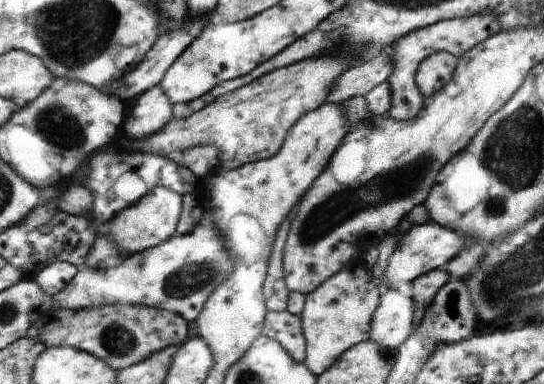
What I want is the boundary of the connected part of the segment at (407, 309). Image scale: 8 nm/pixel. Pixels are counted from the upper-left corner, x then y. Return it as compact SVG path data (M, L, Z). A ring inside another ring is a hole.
M384 290L373 316L370 339L382 345L382 348L396 351L414 331L415 311L410 295L400 290Z

